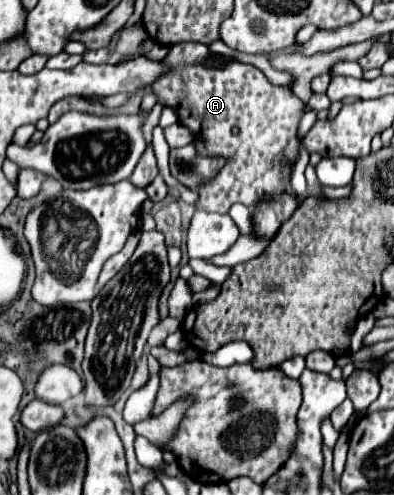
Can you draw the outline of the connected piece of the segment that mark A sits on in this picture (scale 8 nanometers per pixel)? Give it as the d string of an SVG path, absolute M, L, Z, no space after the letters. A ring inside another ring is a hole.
M177 43L171 47L165 63L171 65L171 73L163 75L157 83L153 83L153 91L161 105L175 109L179 123L191 129L195 139L205 141L205 153L207 155L221 155L227 157L227 165L219 171L219 175L205 183L199 189L199 203L197 209L209 211L209 213L227 213L233 203L243 203L249 209L255 207L255 203L263 195L271 193L283 193L289 189L289 177L291 167L299 151L297 141L297 125L301 119L303 103L293 95L287 87L275 87L267 81L267 77L253 65L247 63L229 63L225 71L209 71L207 67L201 67L201 59L209 55L207 45L197 43ZM237 127L239 133L233 135L231 129Z

